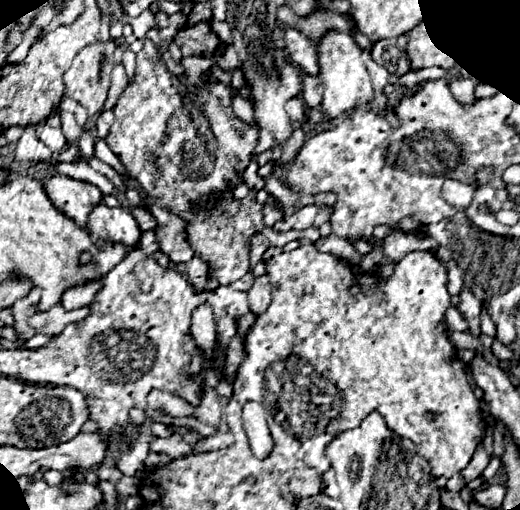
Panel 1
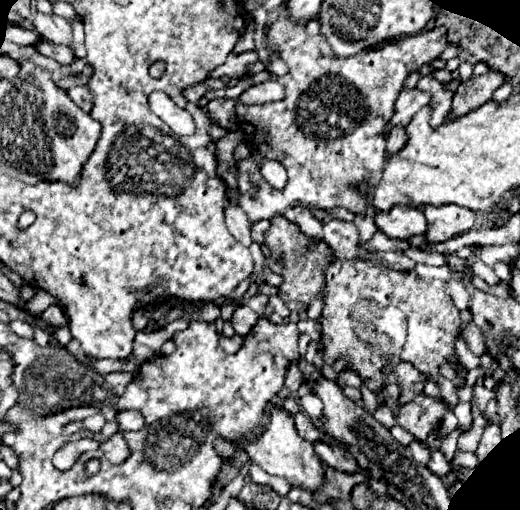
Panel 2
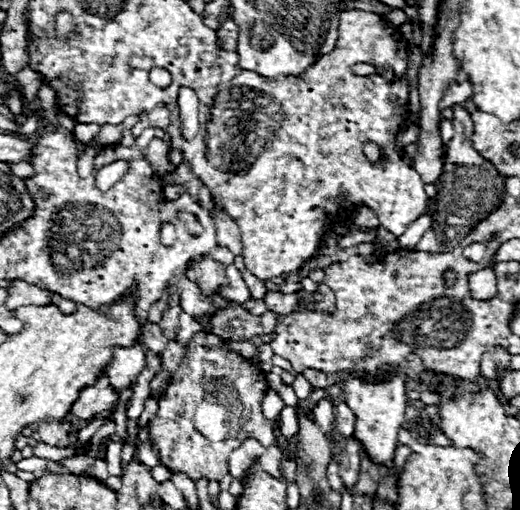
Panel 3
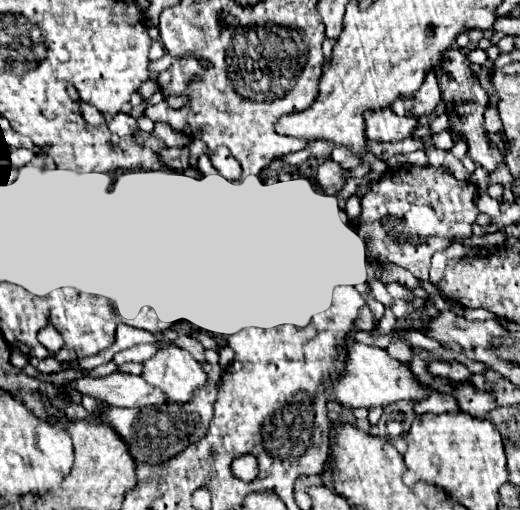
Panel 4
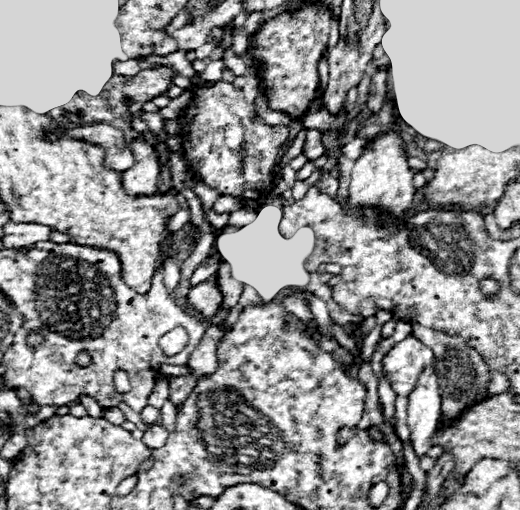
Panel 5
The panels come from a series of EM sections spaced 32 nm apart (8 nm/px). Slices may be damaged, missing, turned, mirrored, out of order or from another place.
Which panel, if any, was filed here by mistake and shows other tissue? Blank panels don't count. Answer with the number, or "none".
none

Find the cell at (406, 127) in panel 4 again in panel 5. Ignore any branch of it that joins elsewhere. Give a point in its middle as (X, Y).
(139, 179)

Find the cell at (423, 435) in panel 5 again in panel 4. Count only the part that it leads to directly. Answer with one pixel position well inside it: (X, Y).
(120, 390)

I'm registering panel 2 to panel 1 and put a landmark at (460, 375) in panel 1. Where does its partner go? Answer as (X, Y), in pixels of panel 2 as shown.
(21, 272)

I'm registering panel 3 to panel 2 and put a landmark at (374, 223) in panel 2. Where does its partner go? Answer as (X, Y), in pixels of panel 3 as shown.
(143, 342)

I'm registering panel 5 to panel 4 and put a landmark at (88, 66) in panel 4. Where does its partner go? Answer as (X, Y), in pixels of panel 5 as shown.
(98, 474)

